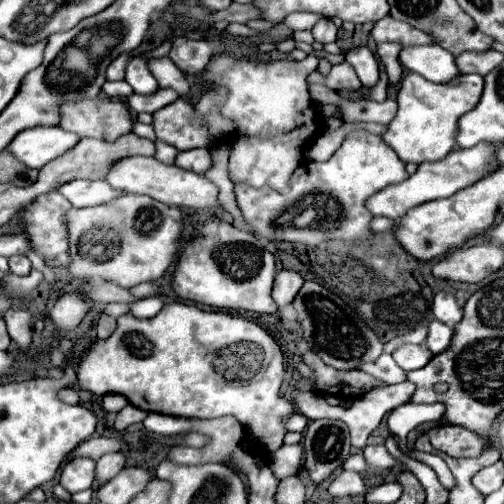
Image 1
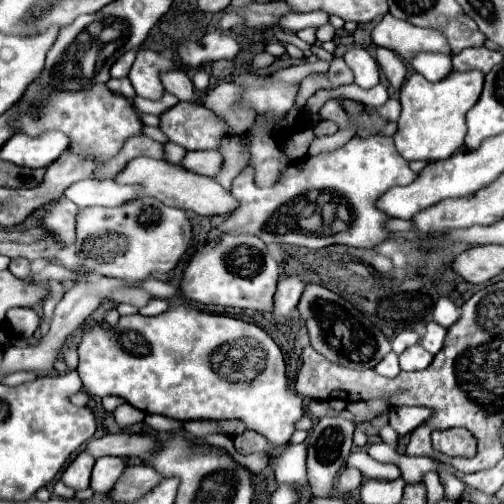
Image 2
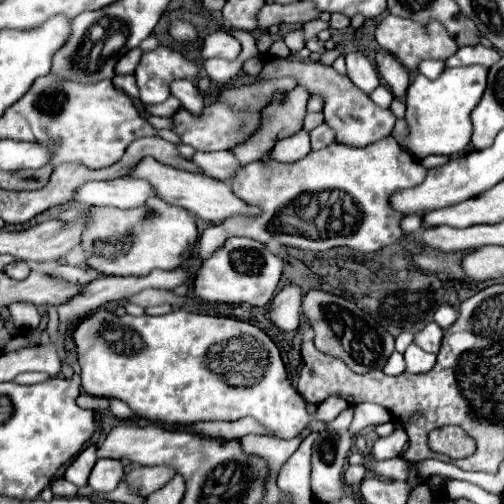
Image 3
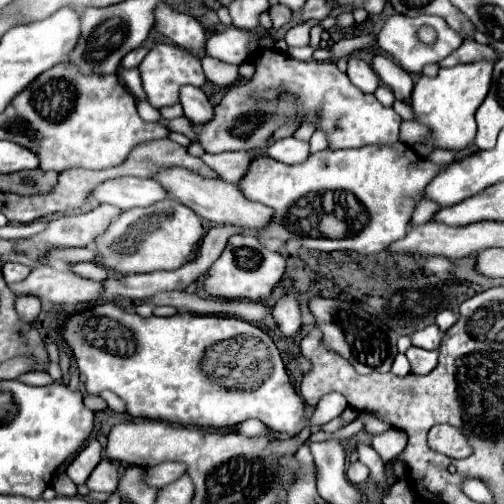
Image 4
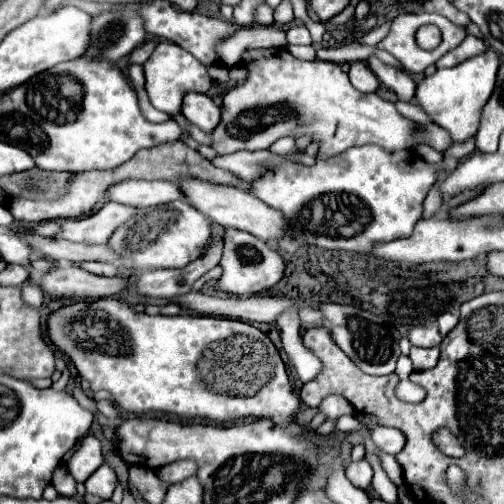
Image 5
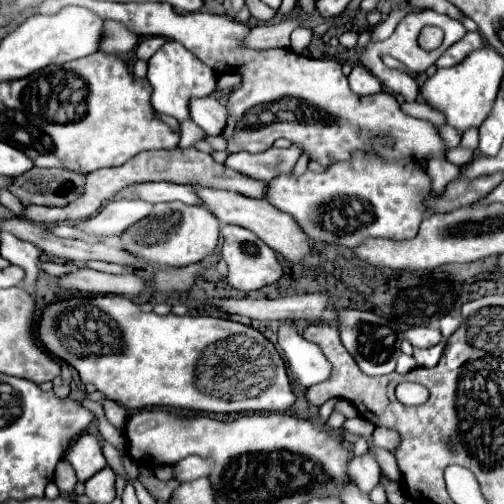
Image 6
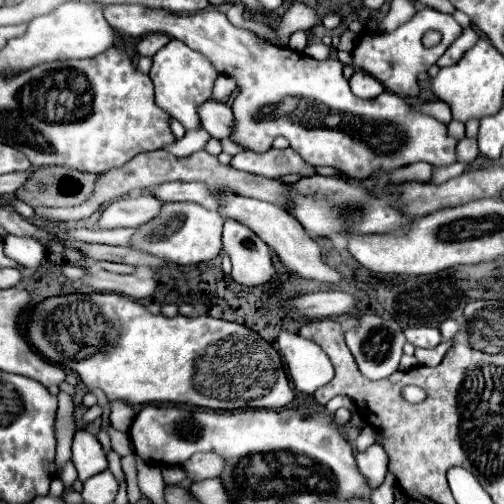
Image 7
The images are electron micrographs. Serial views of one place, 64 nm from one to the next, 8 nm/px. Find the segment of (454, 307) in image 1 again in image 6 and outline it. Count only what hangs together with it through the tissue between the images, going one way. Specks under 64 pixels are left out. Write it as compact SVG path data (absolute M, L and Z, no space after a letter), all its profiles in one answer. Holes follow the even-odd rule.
M446 314L446 316L440 318L440 332L442 332L444 338L448 338L458 326L460 326L458 318L454 318L454 316L450 316L450 314Z

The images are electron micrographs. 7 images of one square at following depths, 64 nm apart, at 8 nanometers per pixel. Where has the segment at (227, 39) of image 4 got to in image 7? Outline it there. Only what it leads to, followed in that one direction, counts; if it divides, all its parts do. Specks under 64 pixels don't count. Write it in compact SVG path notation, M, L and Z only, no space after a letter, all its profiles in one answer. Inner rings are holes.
M294 2L288 12L284 14L282 22L274 28L276 32L276 44L288 46L288 38L296 30L310 30L316 24L316 14L312 8L308 8L302 2Z

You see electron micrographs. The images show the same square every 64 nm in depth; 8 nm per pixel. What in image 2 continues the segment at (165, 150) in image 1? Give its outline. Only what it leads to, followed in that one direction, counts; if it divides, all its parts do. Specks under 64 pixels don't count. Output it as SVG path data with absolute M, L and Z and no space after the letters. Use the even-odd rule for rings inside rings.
M164 142L164 158L166 158L166 162L168 164L180 164L180 160L184 158L184 154L186 154L186 150L182 148L182 146L178 146L178 144L172 144L172 142Z

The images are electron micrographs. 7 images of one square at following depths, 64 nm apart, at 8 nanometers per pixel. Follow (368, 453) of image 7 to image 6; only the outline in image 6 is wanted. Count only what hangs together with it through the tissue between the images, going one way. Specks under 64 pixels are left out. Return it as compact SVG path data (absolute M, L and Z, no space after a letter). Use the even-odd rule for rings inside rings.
M366 452L364 456L350 460L350 464L348 464L348 476L350 476L350 480L352 480L364 494L368 494L368 492L378 484L380 466L378 466L378 462L374 460L374 456Z

